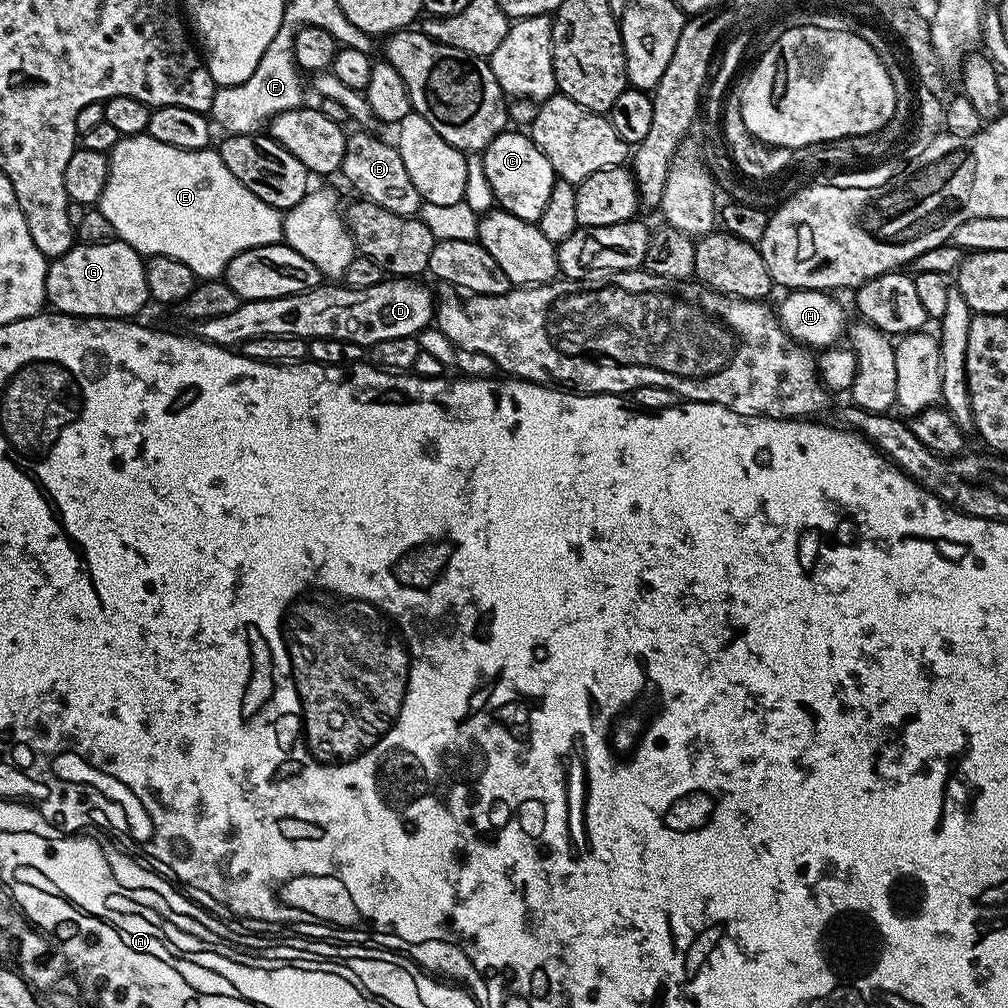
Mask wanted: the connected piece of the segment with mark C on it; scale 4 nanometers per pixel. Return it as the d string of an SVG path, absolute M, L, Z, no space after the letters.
M505 130L498 133L490 142L490 146L484 149L482 155L484 158L484 166L486 179L490 182L490 189L495 196L495 203L501 209L510 214L514 214L523 220L533 222L539 221L542 210L546 210L546 202L550 202L550 190L554 190L554 182L558 179L556 171L550 166L550 162L546 162L546 154L542 154L542 150L538 150L538 146L532 140L531 135L522 133L523 131L514 130L511 132Z

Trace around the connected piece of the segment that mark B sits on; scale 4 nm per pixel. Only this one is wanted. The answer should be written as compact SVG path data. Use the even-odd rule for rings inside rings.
M356 130L348 136L344 147L344 157L339 170L341 177L352 183L352 188L363 199L374 202L378 206L386 206L386 210L394 210L394 214L403 216L417 215L422 208L418 190L414 190L414 182L410 182L410 173L402 162L402 154L395 143L379 140L371 131Z

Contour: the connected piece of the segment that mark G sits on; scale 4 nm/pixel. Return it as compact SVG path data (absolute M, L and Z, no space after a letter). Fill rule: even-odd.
M119 238L101 244L73 243L69 252L49 263L44 295L57 313L89 318L132 318L150 300L144 260Z

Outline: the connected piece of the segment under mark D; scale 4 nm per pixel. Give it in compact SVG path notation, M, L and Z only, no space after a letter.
M385 278L378 282L378 286L369 286L367 290L350 290L340 282L321 282L317 288L282 298L243 301L238 310L233 310L231 314L199 321L194 332L199 339L229 350L263 336L297 336L307 341L330 338L365 346L386 342L386 338L419 337L421 330L429 327L434 320L433 289L431 287L428 289L426 285L420 283L424 282L416 278Z

